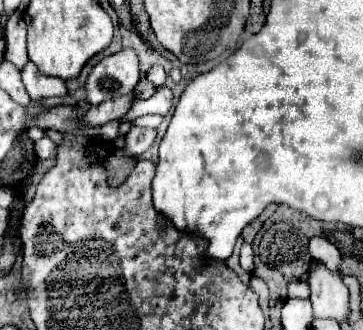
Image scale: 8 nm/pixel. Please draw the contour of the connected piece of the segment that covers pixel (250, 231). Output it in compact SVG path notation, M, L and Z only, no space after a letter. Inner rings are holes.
M270 204L256 220L252 220L246 228L244 228L244 232L242 232L242 238L244 238L244 242L248 242L248 244L252 244L252 240L254 240L254 236L256 236L256 232L262 228L262 224L264 224L264 220L276 210L278 206L276 204Z

